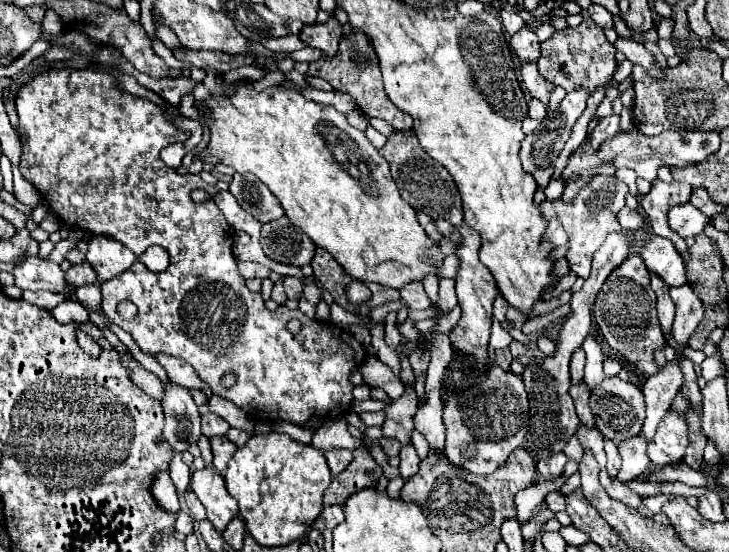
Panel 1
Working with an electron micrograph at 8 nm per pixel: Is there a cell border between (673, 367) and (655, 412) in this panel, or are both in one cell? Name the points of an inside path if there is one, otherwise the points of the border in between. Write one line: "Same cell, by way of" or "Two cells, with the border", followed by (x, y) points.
Same cell, by way of (656, 412)

